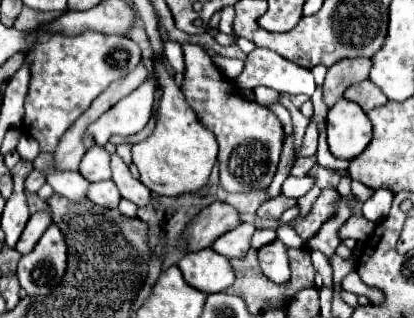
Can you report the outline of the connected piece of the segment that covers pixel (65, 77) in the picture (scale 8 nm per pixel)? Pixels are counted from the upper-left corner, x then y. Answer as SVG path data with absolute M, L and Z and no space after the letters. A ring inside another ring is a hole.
M87 31L77 37L43 35L39 37L35 49L25 59L31 63L31 81L29 93L25 97L23 131L37 139L41 151L53 153L63 133L91 105L91 101L97 95L101 95L113 81L125 77L131 69L139 65L141 49L137 43L125 37ZM113 49L125 49L129 53L125 67L109 65L109 55L113 53Z

